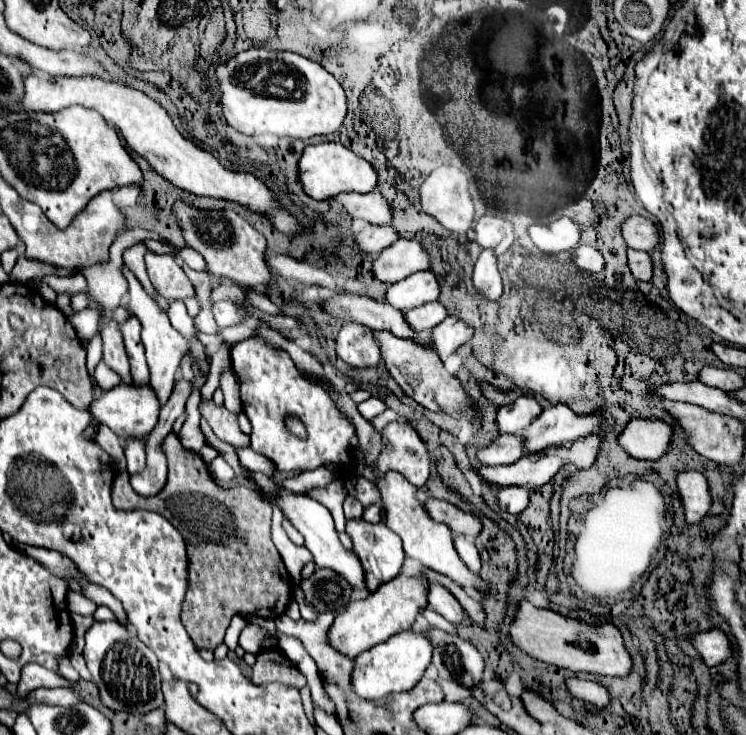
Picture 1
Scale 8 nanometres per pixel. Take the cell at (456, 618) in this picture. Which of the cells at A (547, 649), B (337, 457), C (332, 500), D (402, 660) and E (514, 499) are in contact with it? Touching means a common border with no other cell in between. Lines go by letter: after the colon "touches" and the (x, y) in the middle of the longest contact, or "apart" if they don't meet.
A: apart
B: apart
C: apart
D: apart
E: apart

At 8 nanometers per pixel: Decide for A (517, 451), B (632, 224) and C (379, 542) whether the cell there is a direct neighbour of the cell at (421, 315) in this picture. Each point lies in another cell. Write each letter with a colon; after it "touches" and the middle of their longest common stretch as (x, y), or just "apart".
A: apart
B: apart
C: apart

